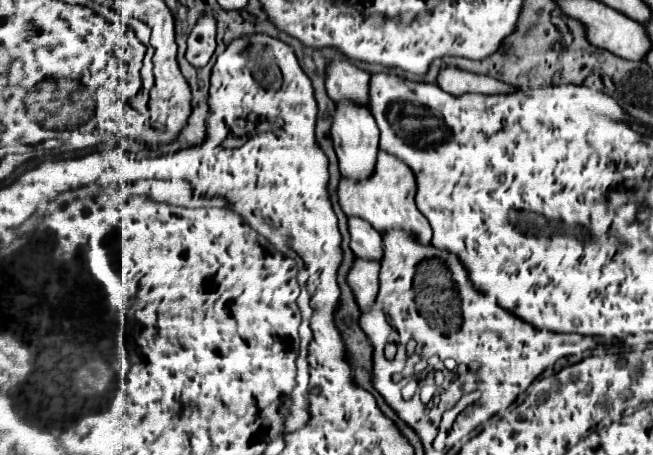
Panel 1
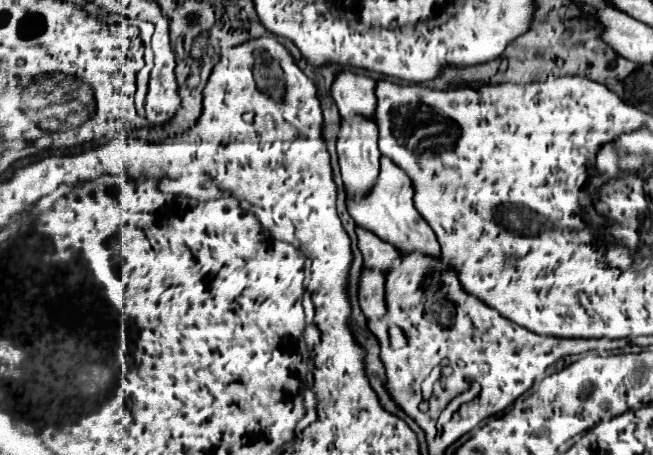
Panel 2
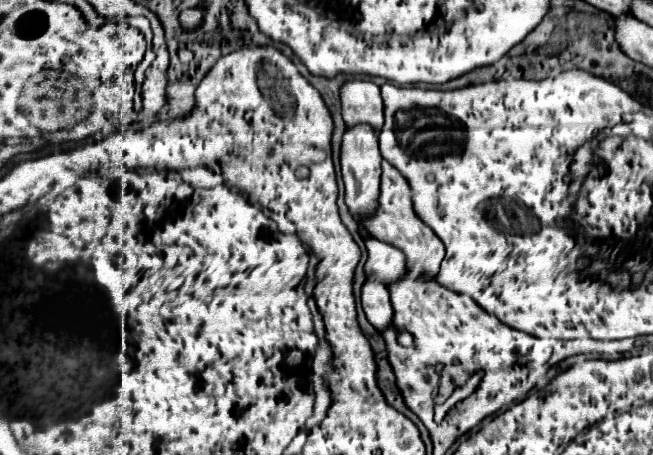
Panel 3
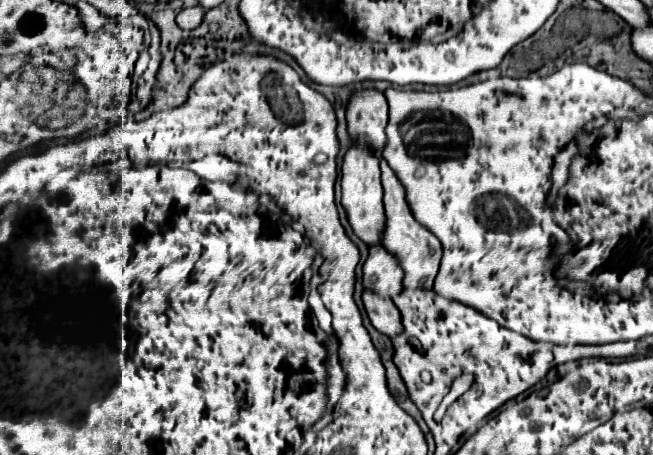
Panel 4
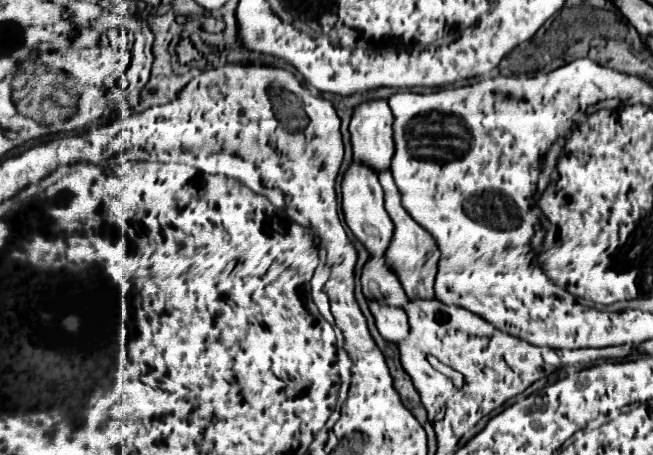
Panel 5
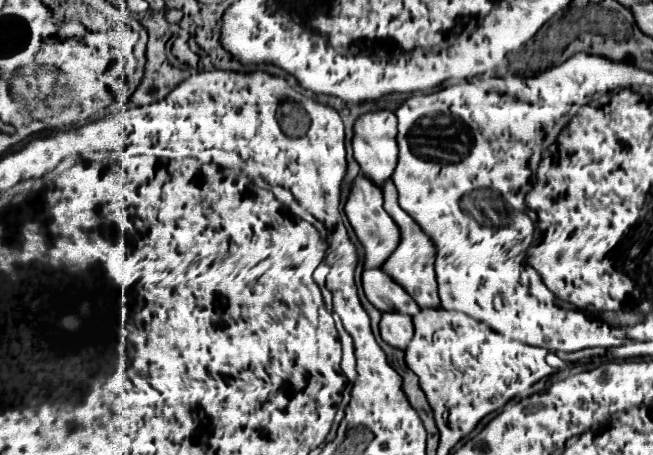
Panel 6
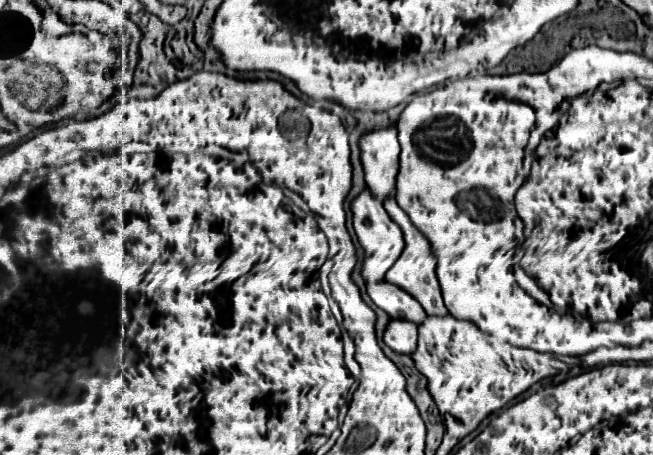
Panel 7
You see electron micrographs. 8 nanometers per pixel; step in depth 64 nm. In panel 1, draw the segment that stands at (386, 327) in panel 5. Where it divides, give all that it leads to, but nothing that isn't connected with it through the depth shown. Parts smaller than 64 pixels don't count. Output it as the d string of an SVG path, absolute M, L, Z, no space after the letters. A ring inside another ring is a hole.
M356 258L354 268L348 274L348 284L354 290L360 310L372 310L376 306L376 296L380 286L378 276L380 276L378 262L366 262L362 258Z

